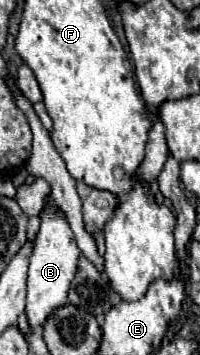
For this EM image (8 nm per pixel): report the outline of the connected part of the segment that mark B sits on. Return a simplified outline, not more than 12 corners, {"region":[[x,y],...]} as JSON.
{"region":[[49,196],[27,274],[31,328],[67,302],[79,248]]}

